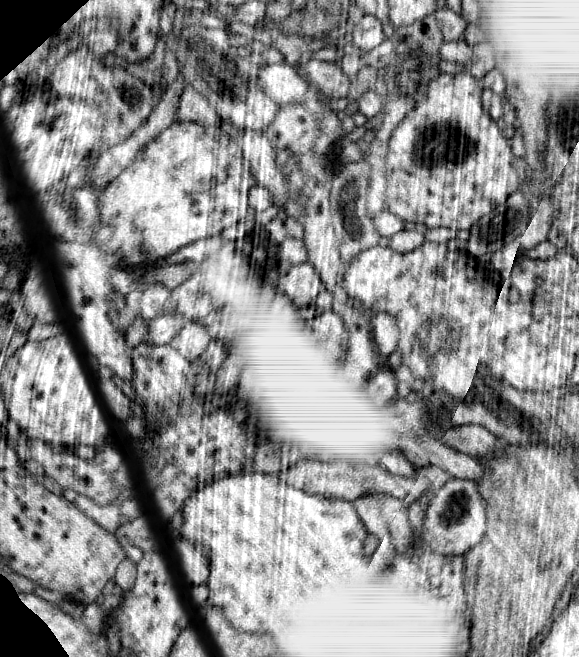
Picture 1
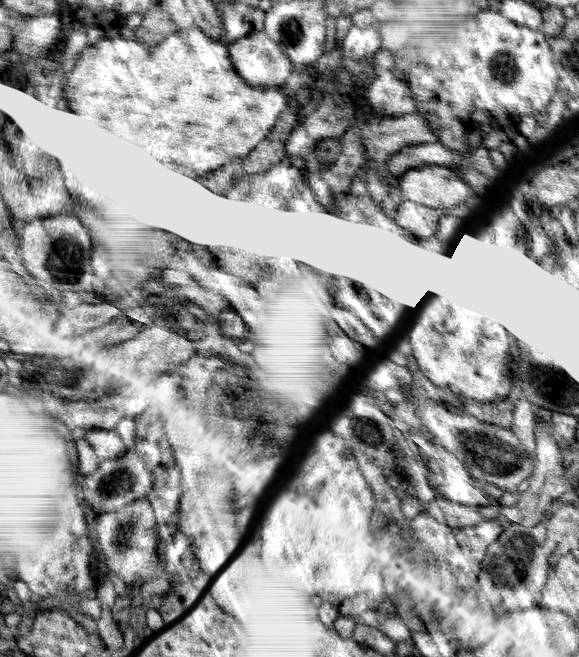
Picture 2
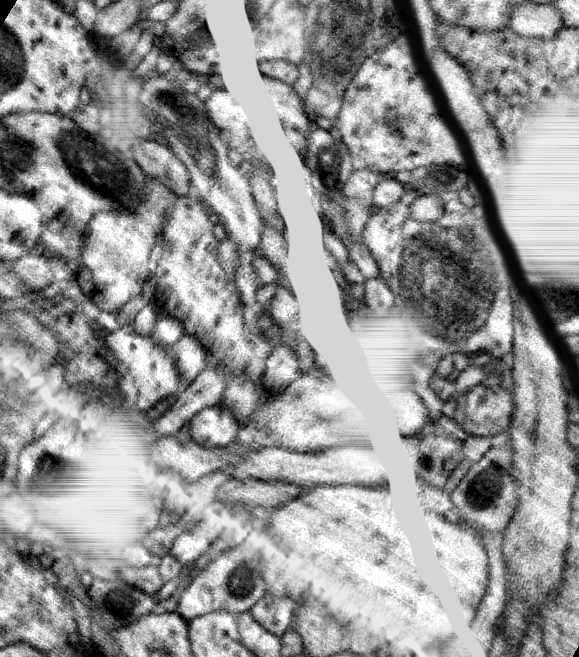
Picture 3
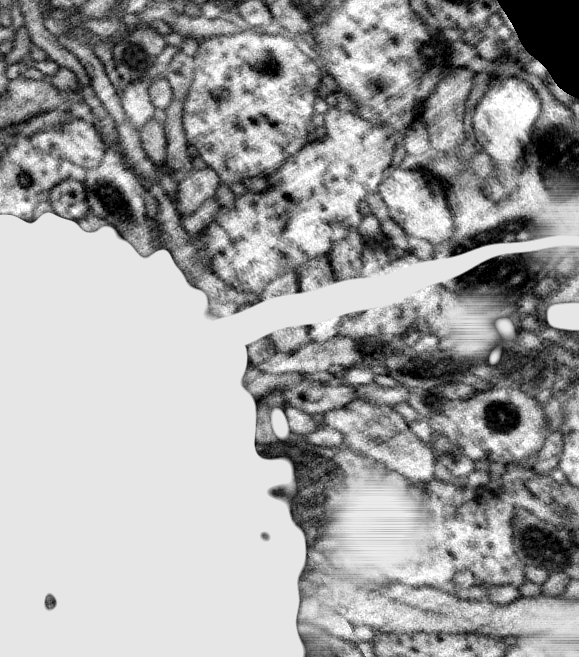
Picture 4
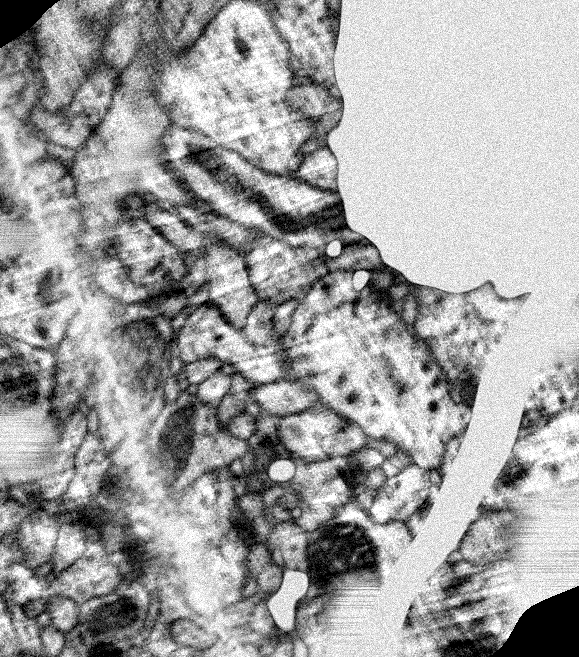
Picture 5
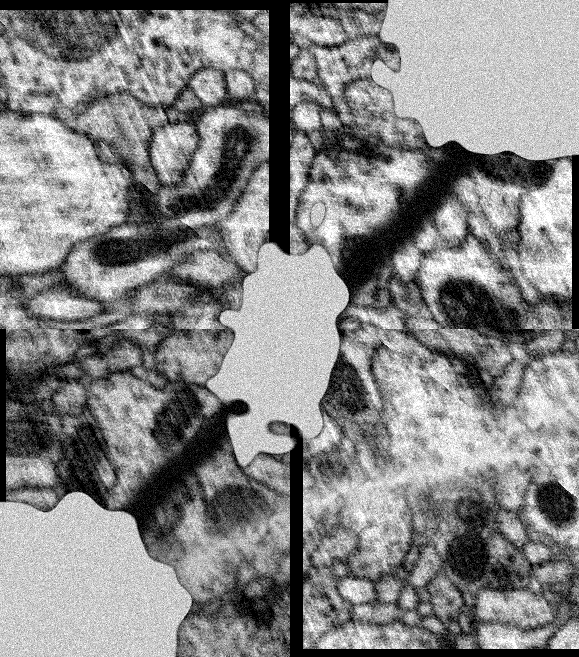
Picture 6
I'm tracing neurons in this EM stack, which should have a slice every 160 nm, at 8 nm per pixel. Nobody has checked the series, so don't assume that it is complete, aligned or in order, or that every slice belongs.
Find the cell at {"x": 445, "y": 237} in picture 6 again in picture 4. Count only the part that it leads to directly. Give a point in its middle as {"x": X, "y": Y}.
{"x": 417, "y": 202}

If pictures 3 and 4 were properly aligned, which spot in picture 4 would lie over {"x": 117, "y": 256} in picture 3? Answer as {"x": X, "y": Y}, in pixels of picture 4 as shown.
{"x": 435, "y": 216}

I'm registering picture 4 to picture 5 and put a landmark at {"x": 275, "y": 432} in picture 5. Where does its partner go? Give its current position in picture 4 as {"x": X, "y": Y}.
{"x": 356, "y": 344}

